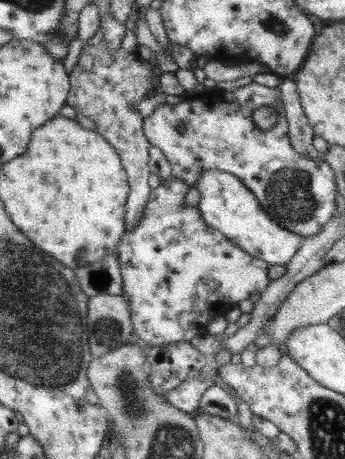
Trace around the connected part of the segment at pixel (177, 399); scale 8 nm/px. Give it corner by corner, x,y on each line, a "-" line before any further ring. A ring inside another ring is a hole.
199,376
188,378
180,383
180,387
172,390
165,397
168,399
168,403
174,404
174,407
178,407
180,411
191,414
198,408
203,393
212,385
216,385
215,377
208,377
206,379
202,379

